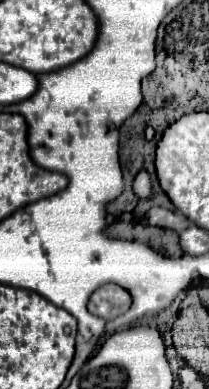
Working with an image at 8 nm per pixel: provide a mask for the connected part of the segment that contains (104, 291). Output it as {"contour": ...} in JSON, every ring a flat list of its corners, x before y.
{"contour":[[118,284,100,286,88,302,88,310,104,320,114,320,132,306,132,296]]}

